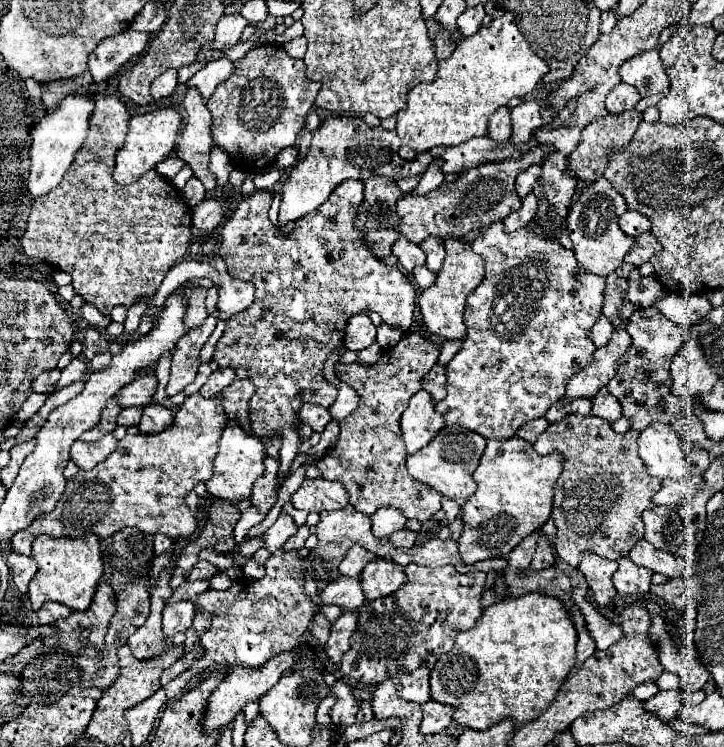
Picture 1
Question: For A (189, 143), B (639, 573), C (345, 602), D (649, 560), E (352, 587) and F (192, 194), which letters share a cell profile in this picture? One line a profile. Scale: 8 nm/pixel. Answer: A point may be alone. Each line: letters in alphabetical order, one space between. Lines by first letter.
A
B
C E
D
F

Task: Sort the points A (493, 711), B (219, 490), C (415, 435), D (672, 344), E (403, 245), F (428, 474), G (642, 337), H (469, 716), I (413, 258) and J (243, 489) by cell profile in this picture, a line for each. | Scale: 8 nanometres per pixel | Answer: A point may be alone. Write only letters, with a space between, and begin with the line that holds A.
A H
B J
C
D G
E I
F

